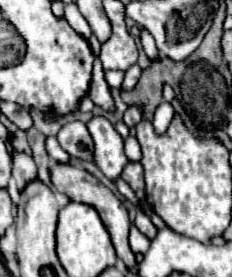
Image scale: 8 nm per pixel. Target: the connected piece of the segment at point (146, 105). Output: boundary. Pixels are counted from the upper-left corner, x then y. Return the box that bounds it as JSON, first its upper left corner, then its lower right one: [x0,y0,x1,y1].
[121,59,177,119]

